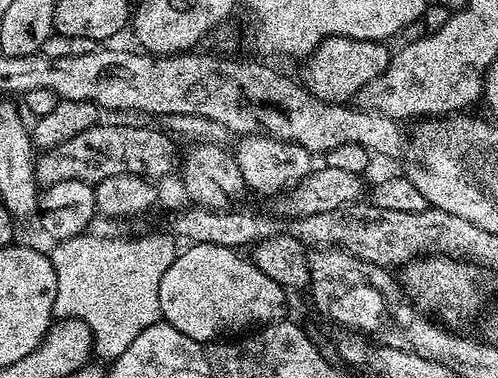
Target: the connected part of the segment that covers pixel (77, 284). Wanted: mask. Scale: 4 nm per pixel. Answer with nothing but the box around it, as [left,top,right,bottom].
[49,234,178,361]

